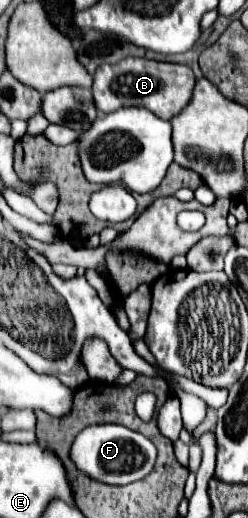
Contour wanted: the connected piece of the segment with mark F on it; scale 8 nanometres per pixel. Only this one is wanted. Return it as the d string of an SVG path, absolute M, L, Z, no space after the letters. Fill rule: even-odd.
M94 424L84 428L74 440L70 454L74 464L90 478L114 486L126 486L144 480L154 470L156 460L154 444L140 432L134 432L120 424Z

